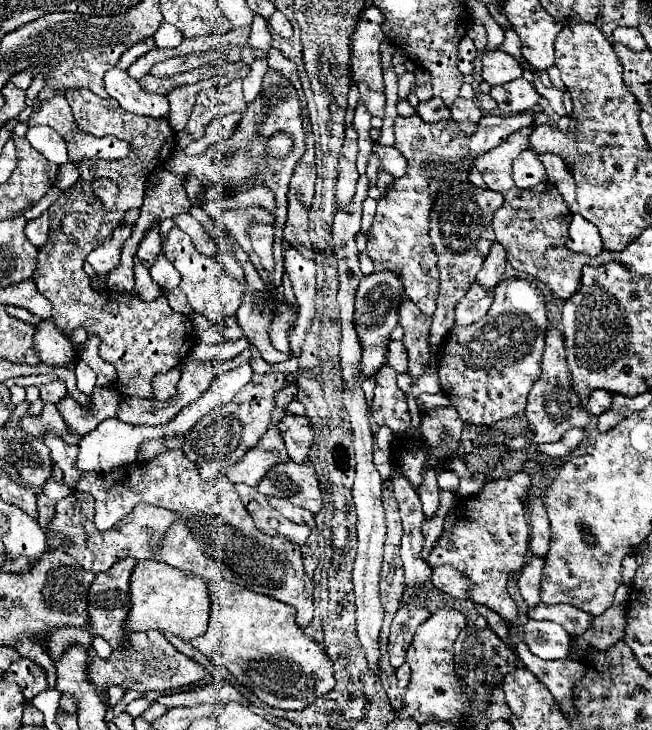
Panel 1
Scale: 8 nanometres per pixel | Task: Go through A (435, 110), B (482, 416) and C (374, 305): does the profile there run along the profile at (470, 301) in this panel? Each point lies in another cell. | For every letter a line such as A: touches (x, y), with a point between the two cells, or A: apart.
A: apart
B: touches (479, 319)
C: apart

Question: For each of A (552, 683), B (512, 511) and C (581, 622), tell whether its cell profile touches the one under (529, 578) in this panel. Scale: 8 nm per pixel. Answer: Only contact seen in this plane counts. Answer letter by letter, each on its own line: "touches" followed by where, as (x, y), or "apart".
A: apart
B: touches (523, 565)
C: touches (534, 607)

